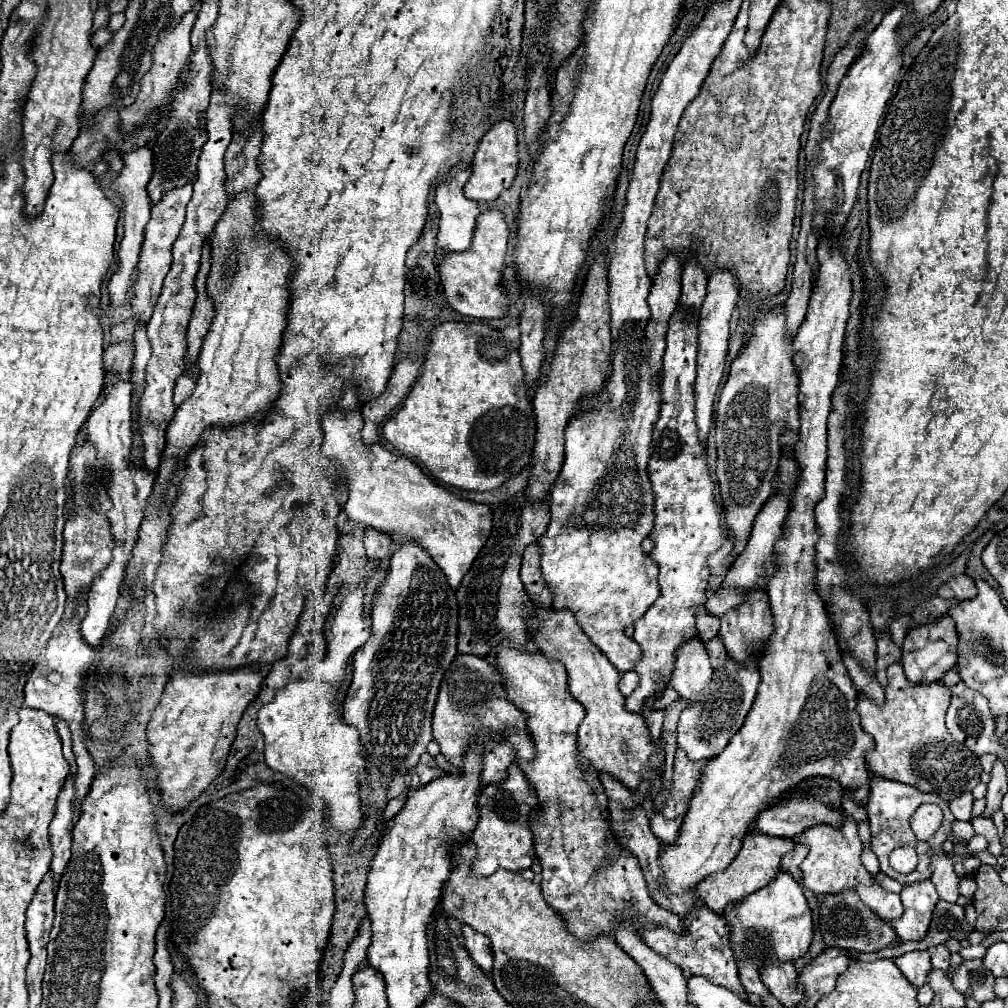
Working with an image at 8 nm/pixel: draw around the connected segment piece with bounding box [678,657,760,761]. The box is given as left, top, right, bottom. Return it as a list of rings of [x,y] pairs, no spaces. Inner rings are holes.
[[[732,657],[724,661],[722,669],[714,669],[712,681],[696,703],[688,703],[678,721],[678,745],[686,751],[692,761],[712,759],[724,751],[734,733],[740,731],[760,683],[758,667],[748,659],[748,663],[736,663]]]

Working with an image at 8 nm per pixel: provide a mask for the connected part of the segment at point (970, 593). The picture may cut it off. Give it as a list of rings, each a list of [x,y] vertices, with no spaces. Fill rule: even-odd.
[[[958,575],[958,577],[950,579],[946,585],[942,585],[938,589],[938,595],[942,599],[968,601],[968,599],[974,599],[978,595],[978,589],[976,589],[976,583],[968,575]]]

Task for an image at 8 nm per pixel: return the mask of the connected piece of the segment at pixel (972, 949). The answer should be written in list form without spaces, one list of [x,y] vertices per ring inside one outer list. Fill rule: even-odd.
[[[971,945],[969,947],[962,948],[959,951],[959,954],[964,960],[983,959],[986,951],[987,948],[982,945]]]

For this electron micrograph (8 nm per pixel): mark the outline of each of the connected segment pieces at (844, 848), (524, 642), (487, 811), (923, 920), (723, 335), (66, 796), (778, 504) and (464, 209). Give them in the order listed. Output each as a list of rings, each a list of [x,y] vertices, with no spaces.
[[[846,815],[844,825],[846,827],[842,827],[840,831],[836,831],[834,827],[828,827],[828,825],[816,825],[816,827],[810,827],[808,831],[804,831],[798,839],[798,843],[808,847],[808,855],[800,865],[802,875],[804,875],[802,883],[814,895],[836,895],[846,889],[856,889],[860,883],[862,885],[872,883],[872,875],[864,869],[864,865],[860,861],[862,841],[858,837],[858,827],[848,815]]]
[[[516,493],[514,497],[500,503],[500,507],[494,511],[492,533],[482,547],[482,553],[476,557],[472,569],[466,573],[460,589],[456,591],[456,599],[460,605],[458,653],[470,653],[494,665],[496,647],[504,639],[528,653],[538,651],[536,643],[530,637],[530,629],[536,627],[536,611],[520,581],[520,563],[524,549],[532,543],[538,543],[538,539],[548,529],[548,523],[548,505],[544,501],[530,503],[524,493]]]
[[[518,765],[510,767],[508,779],[504,779],[504,783],[494,783],[482,789],[478,799],[480,821],[472,833],[472,841],[478,849],[472,867],[472,873],[476,877],[490,877],[498,869],[522,871],[534,865],[536,853],[534,853],[534,839],[530,831],[530,813],[538,811],[538,807],[540,807],[538,797],[532,791],[528,779],[524,777]]]
[[[920,881],[906,885],[900,893],[904,915],[892,921],[894,931],[902,941],[920,941],[926,937],[934,905],[938,903],[938,893],[932,881]]]
[[[714,271],[708,277],[708,293],[704,305],[700,309],[698,319],[698,377],[694,385],[696,397],[696,425],[700,433],[700,441],[706,443],[710,423],[712,423],[712,405],[718,391],[718,385],[724,375],[726,351],[728,351],[728,331],[730,331],[730,317],[738,301],[738,287],[736,287],[736,273],[734,271]]]
[[[68,779],[60,797],[56,815],[50,823],[50,847],[52,847],[52,863],[50,871],[56,875],[56,881],[60,879],[68,859],[70,859],[70,823],[72,823],[72,799],[74,799],[74,779]]]
[[[782,459],[780,461],[780,471],[778,471],[778,479],[774,481],[774,485],[780,489],[776,495],[772,495],[766,505],[762,507],[762,511],[756,515],[756,521],[754,521],[754,529],[752,529],[752,535],[748,539],[748,545],[744,549],[744,553],[736,559],[736,563],[732,565],[732,569],[728,571],[728,575],[724,577],[724,583],[722,587],[718,589],[718,593],[714,597],[708,599],[706,603],[706,609],[716,615],[716,617],[722,617],[728,609],[736,607],[742,599],[742,591],[744,589],[750,589],[756,585],[756,579],[766,573],[768,577],[774,573],[774,543],[780,539],[782,535],[782,523],[786,521],[788,517],[788,509],[790,509],[790,495],[794,493],[794,487],[796,487],[796,479],[798,479],[798,463],[794,459]]]
[[[470,165],[460,169],[452,179],[442,181],[436,187],[436,205],[440,211],[438,249],[464,251],[472,243],[476,217],[480,207],[476,201],[464,197],[462,187],[470,177]]]

